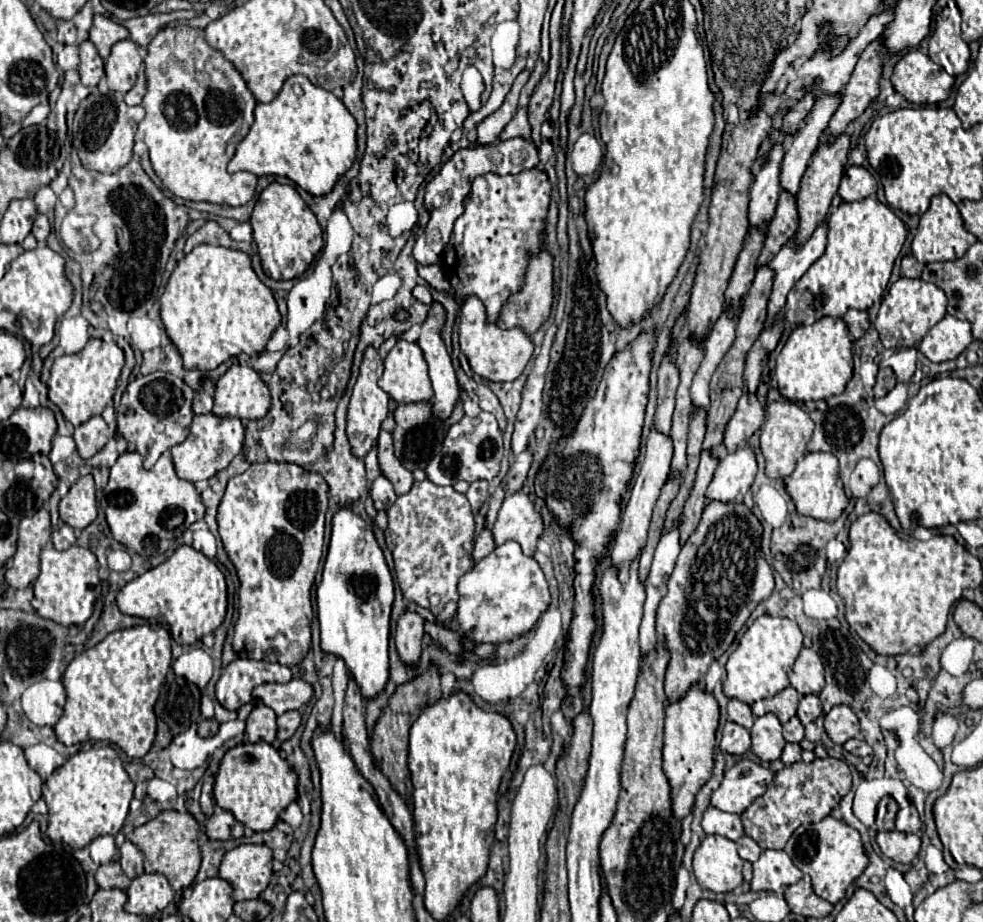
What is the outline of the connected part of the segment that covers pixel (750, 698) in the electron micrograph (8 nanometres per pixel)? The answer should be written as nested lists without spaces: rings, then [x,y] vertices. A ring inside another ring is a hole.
[[[761,615],[753,621],[753,625],[745,631],[739,647],[731,653],[725,669],[725,681],[723,681],[723,693],[729,699],[741,699],[749,705],[753,705],[759,699],[769,699],[777,695],[781,689],[789,687],[789,671],[803,649],[803,635],[795,621],[787,617],[771,617]]]

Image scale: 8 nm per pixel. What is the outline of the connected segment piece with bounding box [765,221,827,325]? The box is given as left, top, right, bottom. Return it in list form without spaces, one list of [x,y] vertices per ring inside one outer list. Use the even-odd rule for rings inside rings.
[[[823,221],[821,225],[817,225],[817,229],[813,231],[813,237],[809,237],[805,245],[799,247],[795,237],[791,237],[775,255],[775,259],[769,263],[771,269],[775,271],[775,279],[773,279],[773,291],[769,297],[769,315],[765,325],[773,323],[775,315],[785,305],[785,297],[789,289],[805,275],[809,265],[813,265],[813,261],[817,261],[817,257],[825,253],[825,241],[827,241],[825,233],[827,233],[827,225]]]

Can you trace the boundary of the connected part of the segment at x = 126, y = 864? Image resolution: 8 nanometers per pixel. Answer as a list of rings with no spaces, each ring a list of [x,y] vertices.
[[[125,841],[119,849],[119,863],[123,867],[123,873],[129,877],[129,879],[135,879],[143,873],[143,853],[131,843],[131,841]]]

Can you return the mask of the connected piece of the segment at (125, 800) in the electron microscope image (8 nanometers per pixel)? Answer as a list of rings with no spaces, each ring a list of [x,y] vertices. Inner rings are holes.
[[[101,743],[93,745],[89,751],[71,755],[67,763],[55,769],[45,781],[42,793],[49,812],[47,837],[53,843],[83,849],[95,837],[115,835],[123,827],[133,799],[133,781],[125,773],[115,749],[109,743]]]

